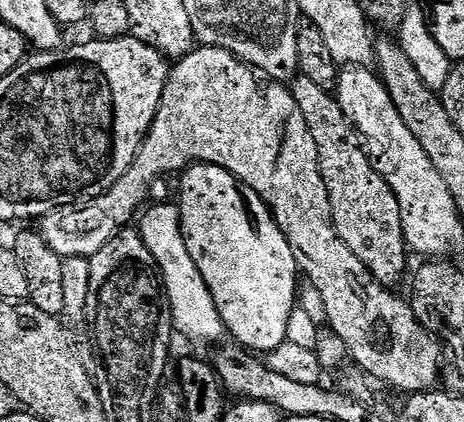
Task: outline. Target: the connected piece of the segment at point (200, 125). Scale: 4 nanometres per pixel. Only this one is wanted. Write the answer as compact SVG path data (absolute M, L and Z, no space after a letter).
M194 46L189 54L172 64L155 121L145 134L131 169L127 169L127 173L123 173L107 193L74 206L64 214L53 211L45 216L39 223L41 236L62 259L89 259L99 253L107 241L126 230L133 218L138 218L139 212L150 202L150 191L157 179L176 176L194 163L219 165L219 169L227 169L227 173L234 175L240 183L255 189L273 212L274 221L295 253L298 272L309 278L306 280L310 286L319 289L319 295L323 297L325 323L345 346L348 358L354 359L371 378L397 391L420 393L434 390L443 375L441 340L417 320L408 298L400 299L396 290L375 281L363 261L343 245L335 229L331 197L319 165L319 149L315 145L315 137L311 137L307 117L303 117L303 109L299 109L299 101L295 101L292 90L284 82L265 81L261 87L257 79L260 79L258 72L235 57L235 53L218 47Z

